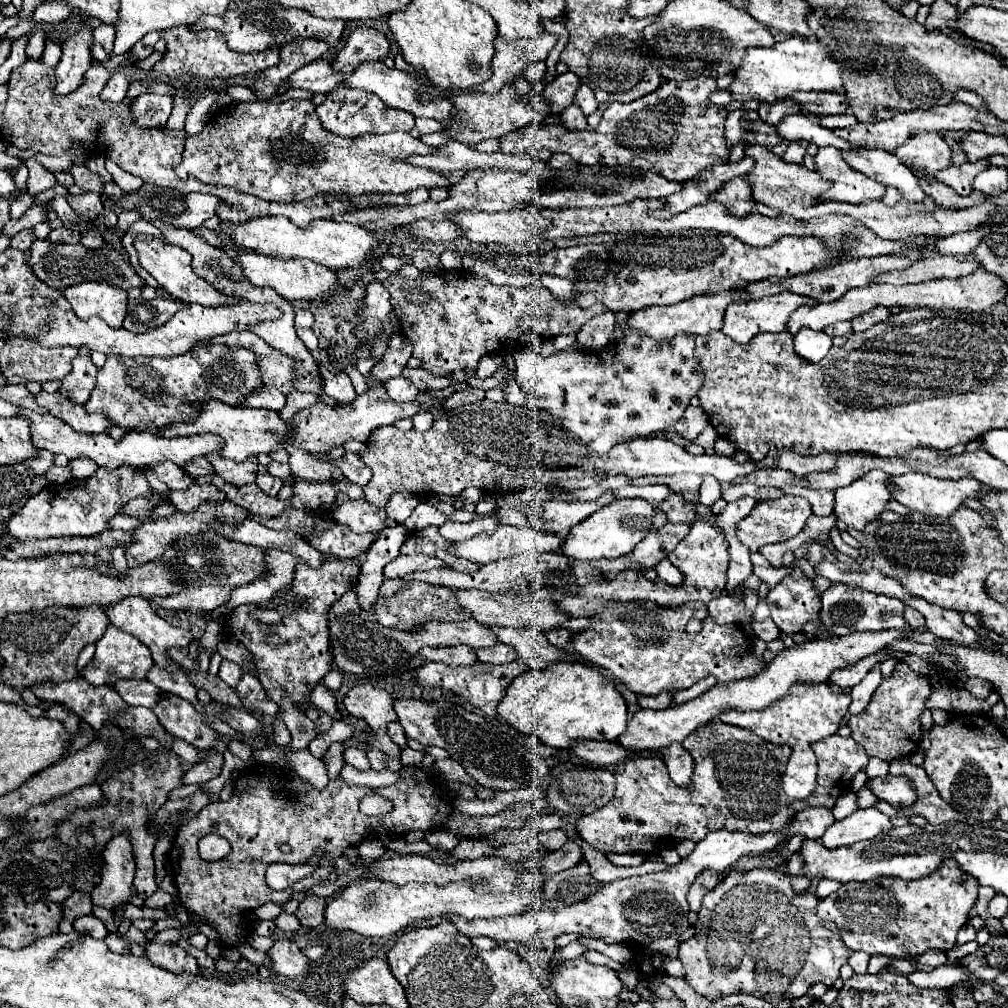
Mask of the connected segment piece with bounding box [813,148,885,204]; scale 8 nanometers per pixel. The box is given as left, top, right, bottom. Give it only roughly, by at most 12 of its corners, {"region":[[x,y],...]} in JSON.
{"region":[[819,148],[813,160],[831,186],[819,202],[863,204],[885,186],[849,168],[839,150]]}

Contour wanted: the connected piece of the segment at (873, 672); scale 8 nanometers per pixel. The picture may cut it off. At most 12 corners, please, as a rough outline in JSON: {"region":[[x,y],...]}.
{"region":[[881,666],[851,688],[849,714],[861,714],[881,684]]}

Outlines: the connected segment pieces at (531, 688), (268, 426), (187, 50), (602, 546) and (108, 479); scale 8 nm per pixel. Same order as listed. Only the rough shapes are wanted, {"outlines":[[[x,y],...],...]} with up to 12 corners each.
{"outlines":[[[583,662],[519,674],[497,712],[553,748],[613,742],[615,682]],[[203,402],[197,418],[159,436],[211,432],[219,456],[269,454],[291,426],[275,410]],[[217,30],[149,32],[129,56],[157,40],[167,54],[145,80],[211,84],[275,66],[279,48],[233,52]],[[615,500],[571,528],[575,560],[629,554],[665,516],[641,500]],[[99,468],[51,484],[7,518],[17,540],[95,536],[143,472]]]}

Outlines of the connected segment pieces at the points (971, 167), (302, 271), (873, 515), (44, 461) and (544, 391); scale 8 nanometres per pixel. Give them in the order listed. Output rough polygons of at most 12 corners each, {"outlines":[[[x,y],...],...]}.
{"outlines":[[[987,160],[963,162],[937,172],[937,180],[957,194],[973,192],[975,176],[987,170]],[[243,252],[243,278],[289,302],[321,302],[337,286],[307,260]],[[871,470],[835,490],[833,514],[847,526],[879,518],[887,474]],[[39,450],[37,458],[29,460],[29,468],[43,476],[53,466],[53,456]],[[695,336],[515,352],[515,382],[597,452],[667,430]]]}

